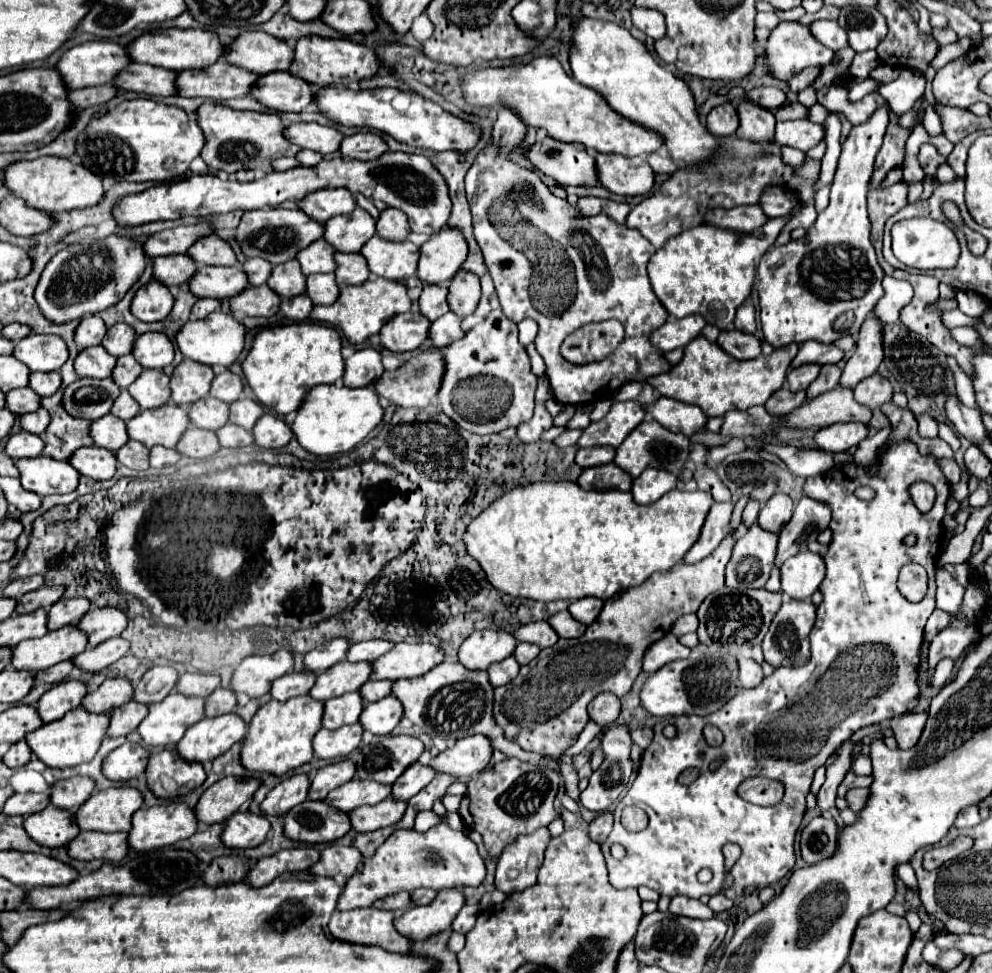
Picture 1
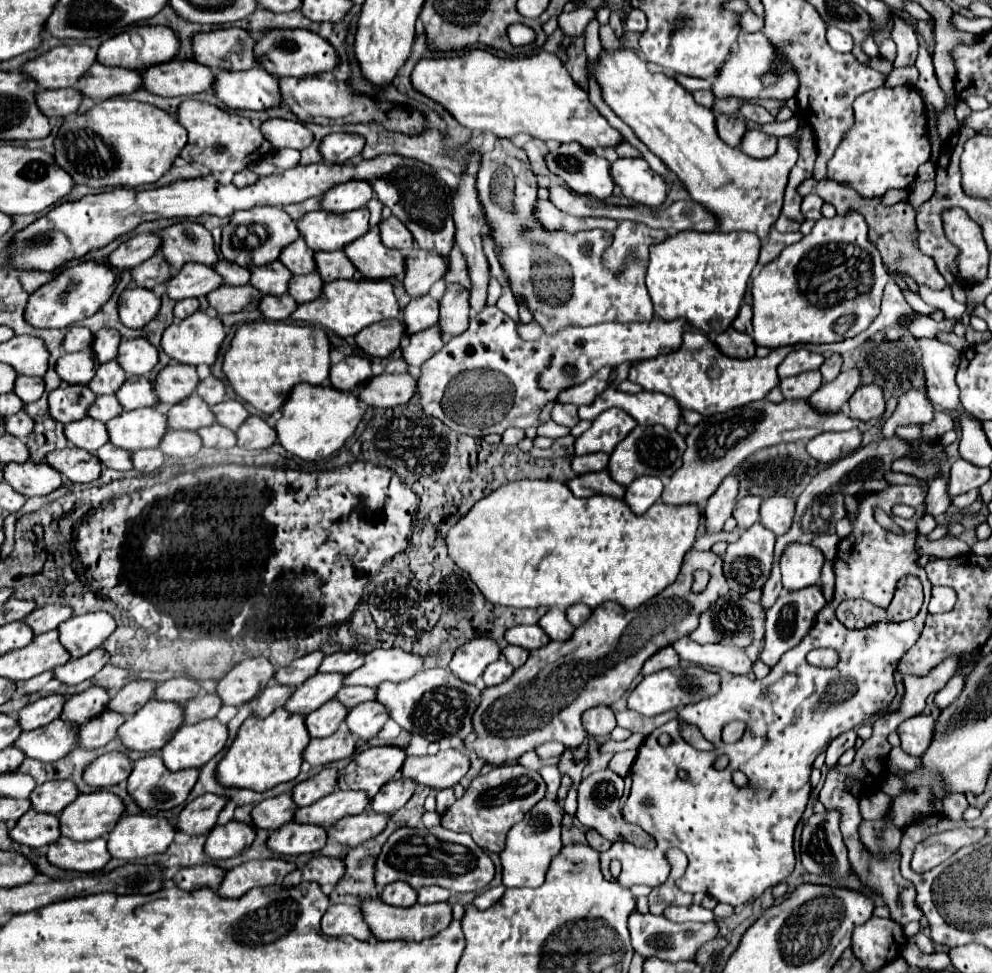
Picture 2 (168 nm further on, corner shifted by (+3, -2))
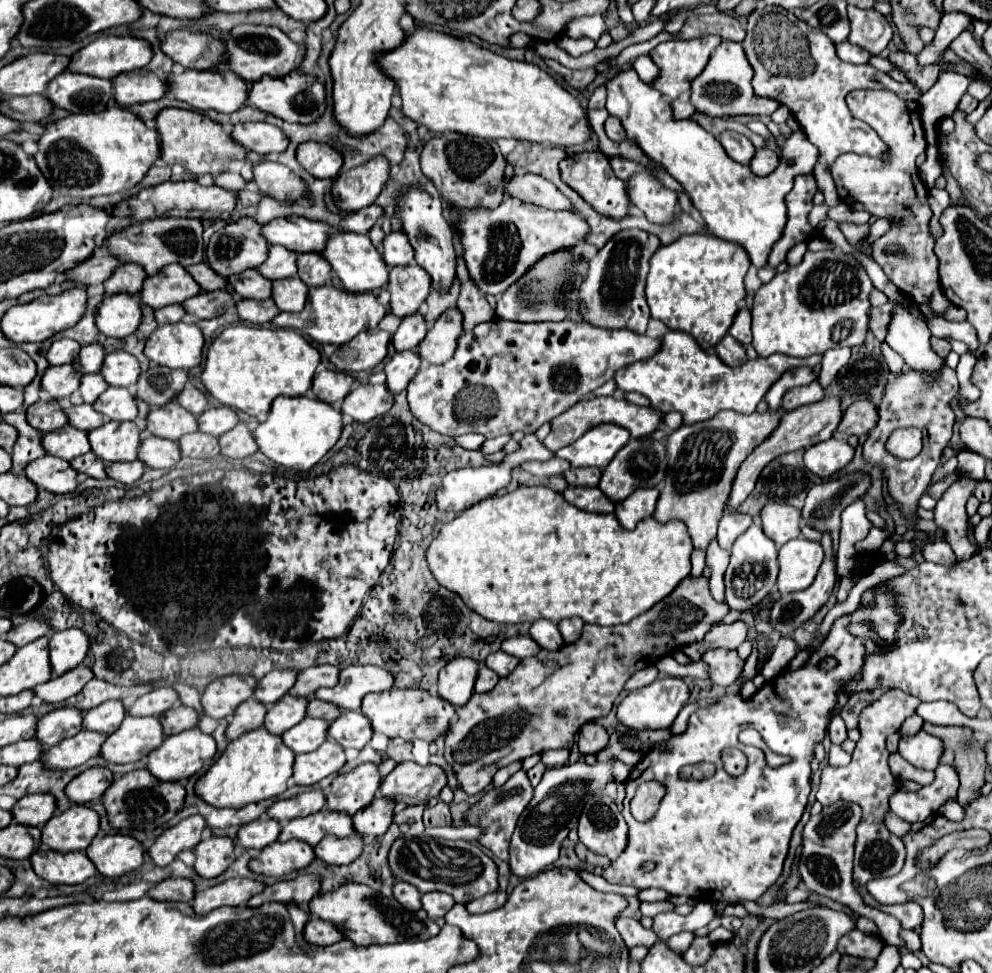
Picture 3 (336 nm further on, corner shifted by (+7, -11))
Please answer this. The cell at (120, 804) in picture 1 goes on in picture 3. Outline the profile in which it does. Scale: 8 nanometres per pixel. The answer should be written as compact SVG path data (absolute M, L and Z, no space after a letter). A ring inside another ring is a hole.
M83 804L55 814L43 826L43 844L55 852L85 850L99 834L99 814Z

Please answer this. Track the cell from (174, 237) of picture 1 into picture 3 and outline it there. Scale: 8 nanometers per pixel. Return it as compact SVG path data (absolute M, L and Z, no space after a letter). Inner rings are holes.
M99 248L99 252L95 252L95 256L91 256L91 260L85 260L83 264L79 264L79 268L73 268L71 272L67 272L71 276L73 282L79 282L83 286L89 284L103 284L107 278L113 276L113 272L121 266L123 262L113 256L111 252L107 252L105 248Z

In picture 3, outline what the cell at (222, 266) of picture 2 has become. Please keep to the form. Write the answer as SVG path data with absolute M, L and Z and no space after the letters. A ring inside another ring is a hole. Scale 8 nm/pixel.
M205 262L203 264L195 264L195 268L187 268L187 272L195 278L195 282L203 290L221 290L221 288L227 286L227 278L219 276L217 272L213 272Z

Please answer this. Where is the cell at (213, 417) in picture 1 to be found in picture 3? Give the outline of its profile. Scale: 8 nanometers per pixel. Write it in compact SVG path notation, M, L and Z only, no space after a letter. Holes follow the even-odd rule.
M179 402L165 404L163 408L155 408L147 416L147 432L167 440L179 440L185 434L197 432L197 418L187 412Z

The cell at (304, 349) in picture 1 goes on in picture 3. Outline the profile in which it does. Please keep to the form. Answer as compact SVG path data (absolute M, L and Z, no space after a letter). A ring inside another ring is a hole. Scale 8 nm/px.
M239 324L227 326L209 346L201 380L219 404L249 416L265 416L277 396L307 394L319 362L319 350L299 332Z

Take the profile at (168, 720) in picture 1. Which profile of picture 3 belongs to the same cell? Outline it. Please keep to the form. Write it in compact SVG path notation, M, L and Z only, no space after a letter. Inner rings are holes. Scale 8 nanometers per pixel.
M127 716L121 726L107 736L101 754L107 762L127 764L139 762L165 740L163 726L155 716Z

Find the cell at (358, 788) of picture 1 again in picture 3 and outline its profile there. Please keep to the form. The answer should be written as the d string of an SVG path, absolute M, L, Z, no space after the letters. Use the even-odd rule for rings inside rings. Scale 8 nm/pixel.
M323 808L311 816L303 816L303 818L295 818L289 820L287 824L283 824L283 830L279 834L279 840L303 840L311 846L315 846L325 834L333 834L333 836L351 836L353 834L353 824L351 824L351 816L347 816L345 812L335 812L329 808Z

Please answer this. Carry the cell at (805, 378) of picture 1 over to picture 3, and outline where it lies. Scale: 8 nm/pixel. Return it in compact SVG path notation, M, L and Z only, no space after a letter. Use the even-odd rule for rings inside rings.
M811 382L807 386L799 386L799 388L791 388L785 396L783 396L783 408L785 410L793 410L805 404L813 404L817 400L823 398L823 388L819 386L819 382Z

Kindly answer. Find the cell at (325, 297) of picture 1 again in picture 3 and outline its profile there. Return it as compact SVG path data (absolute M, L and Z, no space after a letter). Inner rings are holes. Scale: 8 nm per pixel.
M293 276L287 280L275 280L271 298L283 312L301 312L307 302L307 292L309 286Z

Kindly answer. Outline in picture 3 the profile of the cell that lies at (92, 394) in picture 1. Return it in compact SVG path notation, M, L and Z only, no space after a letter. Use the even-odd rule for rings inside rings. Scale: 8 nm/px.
M39 400L27 408L27 420L33 428L41 432L51 432L53 428L39 428L39 426L65 426L67 414L61 408L59 400Z

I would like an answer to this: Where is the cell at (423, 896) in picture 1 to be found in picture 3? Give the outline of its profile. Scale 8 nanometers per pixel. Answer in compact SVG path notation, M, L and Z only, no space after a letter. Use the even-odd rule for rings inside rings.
M429 892L429 894L421 896L421 904L423 904L423 910L431 916L431 920L437 920L439 916L445 916L455 902L449 894Z

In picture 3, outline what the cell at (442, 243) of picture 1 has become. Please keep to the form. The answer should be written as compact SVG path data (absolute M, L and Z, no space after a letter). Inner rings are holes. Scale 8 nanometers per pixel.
M417 264L395 266L389 272L391 312L399 318L419 310L431 290L431 276Z

